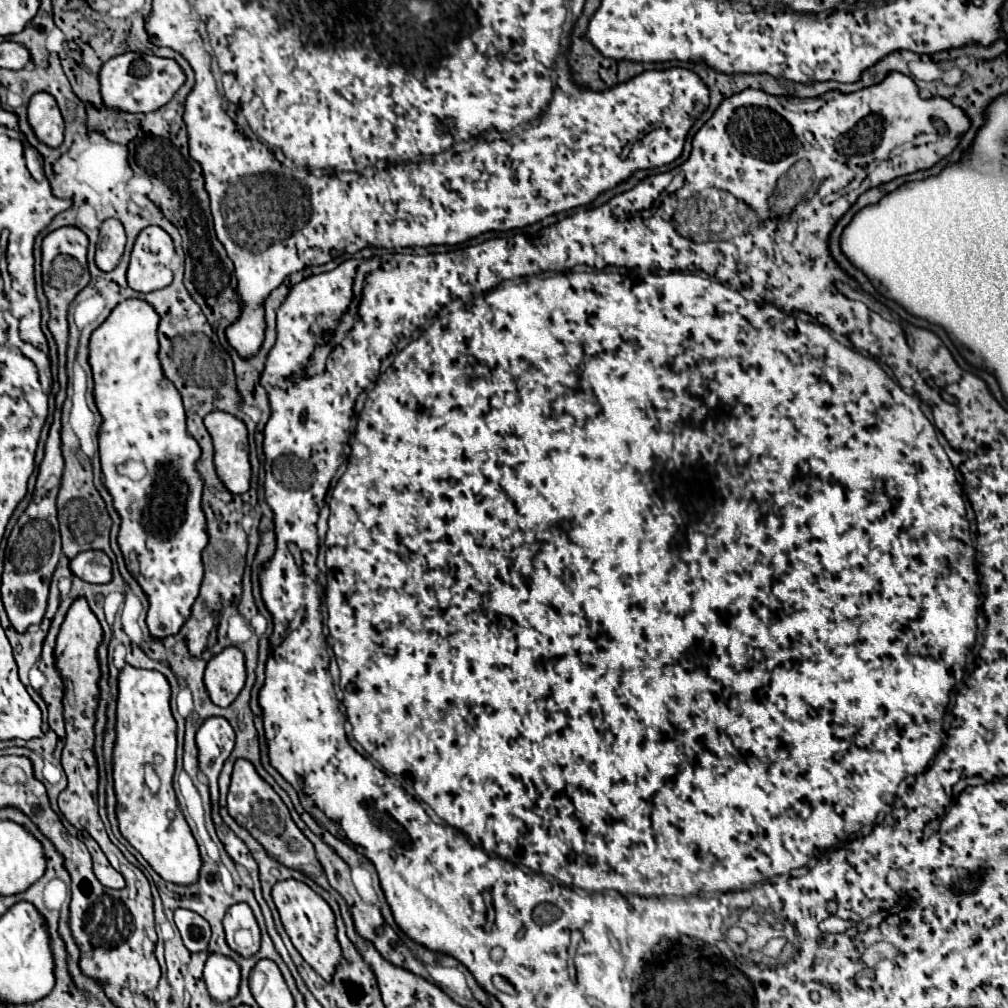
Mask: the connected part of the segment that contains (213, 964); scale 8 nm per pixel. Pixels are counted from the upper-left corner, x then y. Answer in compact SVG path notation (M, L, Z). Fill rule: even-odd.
M210 954L204 966L204 982L214 1002L228 1002L238 994L240 968L234 960L226 956Z

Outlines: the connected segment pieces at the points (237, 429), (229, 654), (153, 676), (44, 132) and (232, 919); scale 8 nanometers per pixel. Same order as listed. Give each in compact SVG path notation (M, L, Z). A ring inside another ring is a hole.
M210 412L204 418L204 426L214 442L214 468L218 480L232 494L244 494L250 488L250 462L248 462L248 432L246 426L226 412Z
M236 646L224 648L206 666L204 686L208 690L210 700L220 708L226 708L234 702L234 698L244 688L244 682L246 682L244 654Z
M124 666L118 676L116 700L116 742L112 752L112 778L116 792L116 818L120 834L136 848L150 868L164 880L188 886L198 880L202 866L198 844L178 808L172 788L176 764L176 722L170 712L168 680L156 670L140 670ZM150 762L162 786L158 794L150 794L144 784L144 764Z
M38 92L28 104L28 124L36 138L46 146L60 146L64 136L64 120L54 98L46 92Z
M234 904L224 916L226 944L244 958L260 950L260 930L248 904Z

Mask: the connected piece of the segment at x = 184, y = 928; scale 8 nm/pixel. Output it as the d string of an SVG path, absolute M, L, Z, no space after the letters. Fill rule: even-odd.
M178 908L174 912L174 924L180 930L182 936L182 944L190 950L190 952L204 952L208 950L208 942L210 942L210 926L208 922L198 916L192 910L184 910Z

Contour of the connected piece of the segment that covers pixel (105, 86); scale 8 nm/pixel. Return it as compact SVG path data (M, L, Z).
M126 52L110 58L102 66L98 80L100 80L100 96L106 108L128 112L128 114L136 114L136 112L148 114L170 102L170 98L184 84L184 72L174 60L152 56L152 54Z

